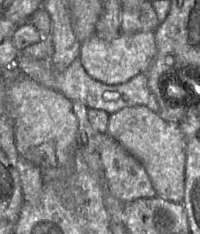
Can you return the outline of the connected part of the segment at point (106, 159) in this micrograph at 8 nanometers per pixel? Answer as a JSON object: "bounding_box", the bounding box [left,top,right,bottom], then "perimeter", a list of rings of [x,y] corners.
{"bounding_box":[99,133,156,203],"perimeter":[[[107,133],[99,135],[100,157],[109,192],[121,203],[156,195],[143,165]]]}

